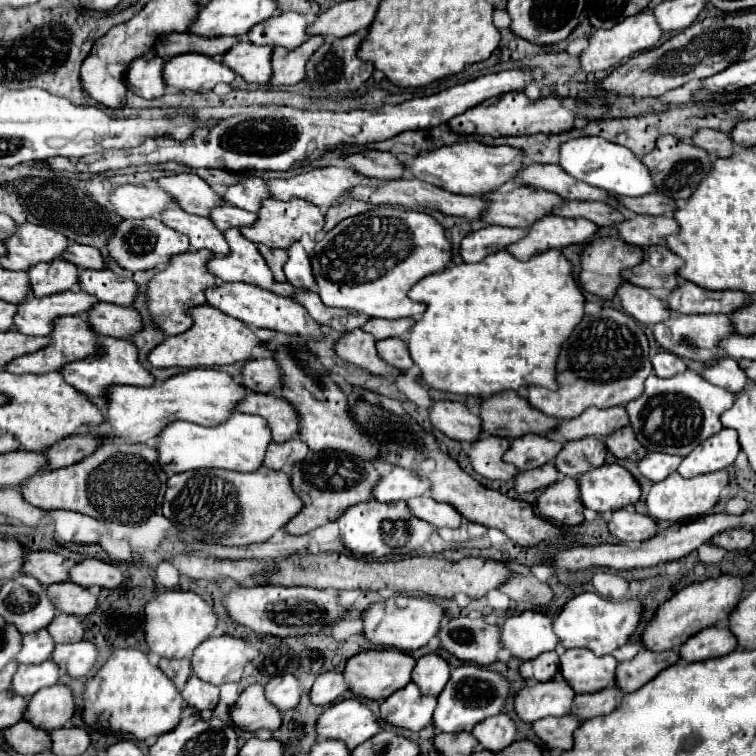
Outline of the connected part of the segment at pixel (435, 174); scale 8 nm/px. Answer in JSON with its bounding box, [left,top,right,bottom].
[406,142,526,194]

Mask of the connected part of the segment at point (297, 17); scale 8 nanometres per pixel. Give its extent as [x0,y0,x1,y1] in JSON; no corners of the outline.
[248,12,306,48]

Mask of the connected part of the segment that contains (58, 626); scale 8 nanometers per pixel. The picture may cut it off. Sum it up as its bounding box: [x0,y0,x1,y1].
[46,614,82,644]

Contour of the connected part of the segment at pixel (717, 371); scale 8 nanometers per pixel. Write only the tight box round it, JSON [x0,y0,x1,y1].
[702,358,748,392]

